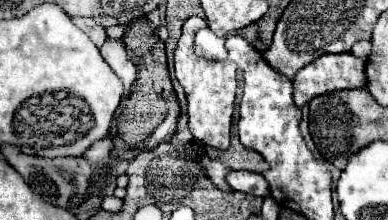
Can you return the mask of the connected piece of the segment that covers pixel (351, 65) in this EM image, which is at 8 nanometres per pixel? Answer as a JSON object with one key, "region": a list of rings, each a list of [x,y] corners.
{"region":[[[352,53],[322,55],[302,67],[294,77],[294,103],[306,105],[310,99],[340,89],[360,89],[366,85],[366,61]]]}

